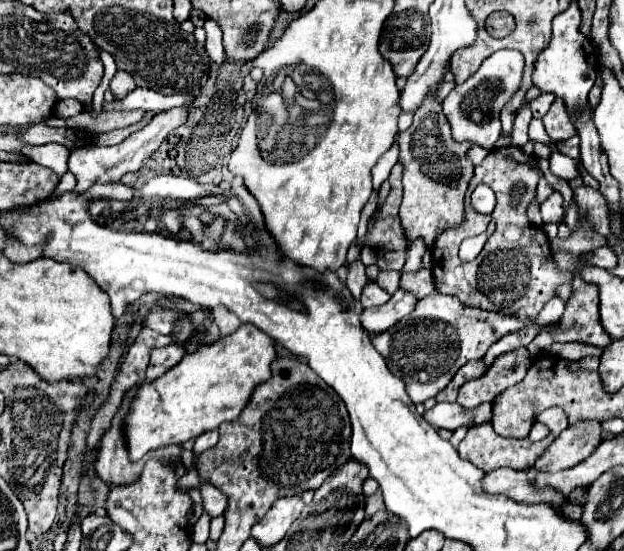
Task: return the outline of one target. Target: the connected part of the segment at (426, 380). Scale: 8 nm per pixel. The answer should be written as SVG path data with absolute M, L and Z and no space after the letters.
M429 294L417 300L415 310L391 326L387 332L375 336L371 342L385 358L395 376L405 382L407 394L415 404L437 396L455 372L469 360L481 360L489 346L503 334L529 326L533 320L519 320L517 316L503 316L497 312L483 312L481 308L463 308L455 296Z

